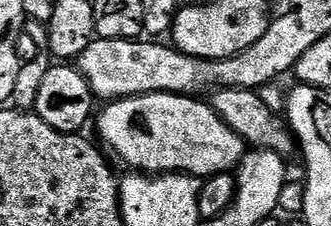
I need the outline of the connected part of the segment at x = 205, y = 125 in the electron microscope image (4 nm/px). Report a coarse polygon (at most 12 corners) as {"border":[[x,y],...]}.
{"border":[[206,101],[106,103],[100,143],[141,174],[233,172],[247,145]]}

